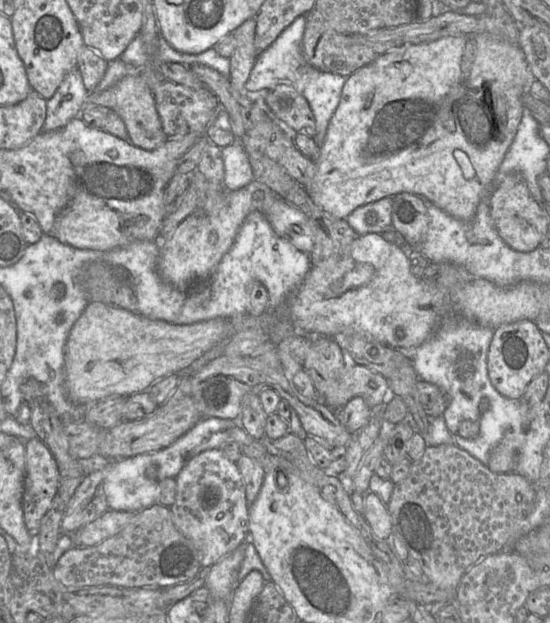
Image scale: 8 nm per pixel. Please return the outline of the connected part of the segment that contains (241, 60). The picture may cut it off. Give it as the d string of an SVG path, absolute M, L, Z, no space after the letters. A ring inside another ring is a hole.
M255 17L249 18L232 33L235 40L235 50L229 58L229 81L232 89L239 93L244 93L245 83L258 56L254 44L255 28Z

